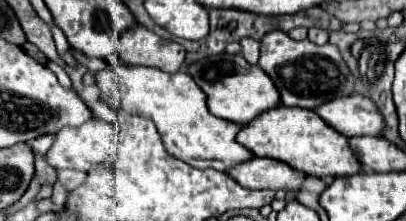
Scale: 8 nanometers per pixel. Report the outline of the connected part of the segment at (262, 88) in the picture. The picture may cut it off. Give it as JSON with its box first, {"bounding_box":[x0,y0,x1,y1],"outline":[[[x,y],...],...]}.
{"bounding_box":[186,54,278,124],"outline":[[[240,54],[208,56],[204,60],[188,64],[186,70],[196,80],[196,84],[204,90],[208,100],[208,112],[224,120],[230,120],[236,124],[248,124],[260,112],[278,106],[278,90],[268,78],[268,74],[262,68],[248,64]]]}

